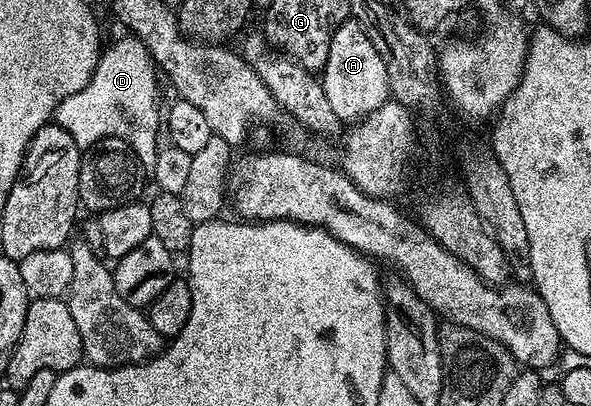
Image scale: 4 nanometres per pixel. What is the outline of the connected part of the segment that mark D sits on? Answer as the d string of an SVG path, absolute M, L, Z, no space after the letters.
M130 33L124 36L100 54L98 65L85 89L78 90L77 93L71 94L65 101L59 103L53 117L59 126L74 137L80 150L83 151L90 150L101 140L109 137L117 136L126 139L131 148L137 152L144 172L151 173L160 152L161 142L159 143L158 139L159 135L161 139L163 125L161 109L159 111L157 107L157 81L155 79L157 69L146 45Z

